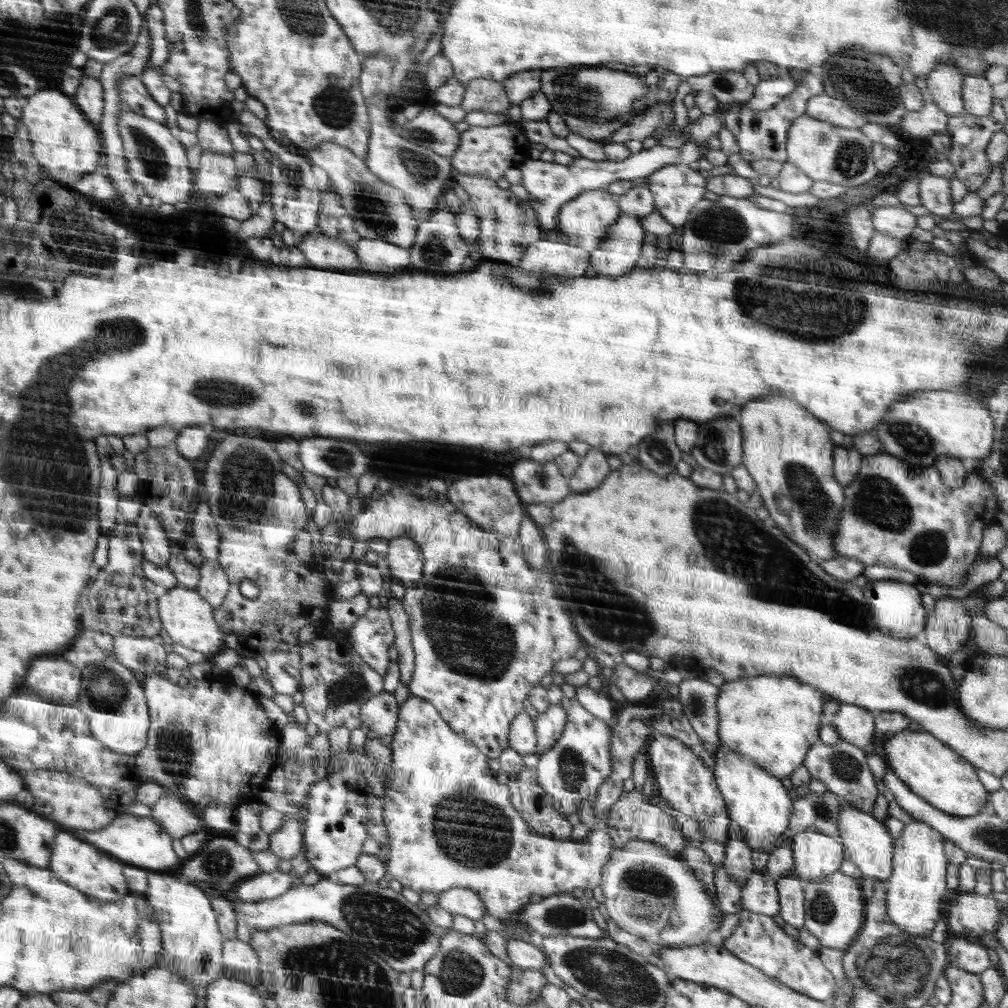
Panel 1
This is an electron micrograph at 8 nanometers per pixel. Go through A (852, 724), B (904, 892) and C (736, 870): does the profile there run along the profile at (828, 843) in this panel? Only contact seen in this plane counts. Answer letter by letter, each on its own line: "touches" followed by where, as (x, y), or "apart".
A: apart
B: apart
C: apart

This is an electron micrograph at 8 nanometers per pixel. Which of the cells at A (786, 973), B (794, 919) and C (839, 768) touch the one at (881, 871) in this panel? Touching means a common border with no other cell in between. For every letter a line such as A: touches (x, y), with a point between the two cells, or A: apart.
A: apart
B: apart
C: touches (860, 809)

